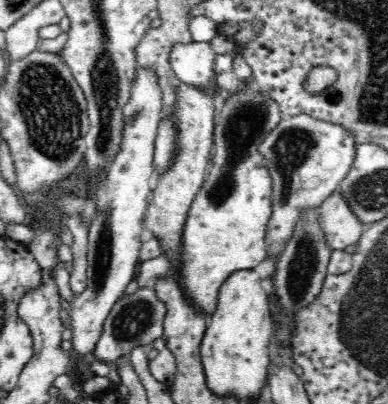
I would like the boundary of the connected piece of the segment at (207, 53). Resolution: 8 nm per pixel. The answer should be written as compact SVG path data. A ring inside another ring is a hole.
M176 42L172 44L170 48L170 68L174 71L174 74L182 81L192 87L198 89L208 89L212 84L217 86L218 75L212 68L212 60L214 60L214 52L208 42Z

